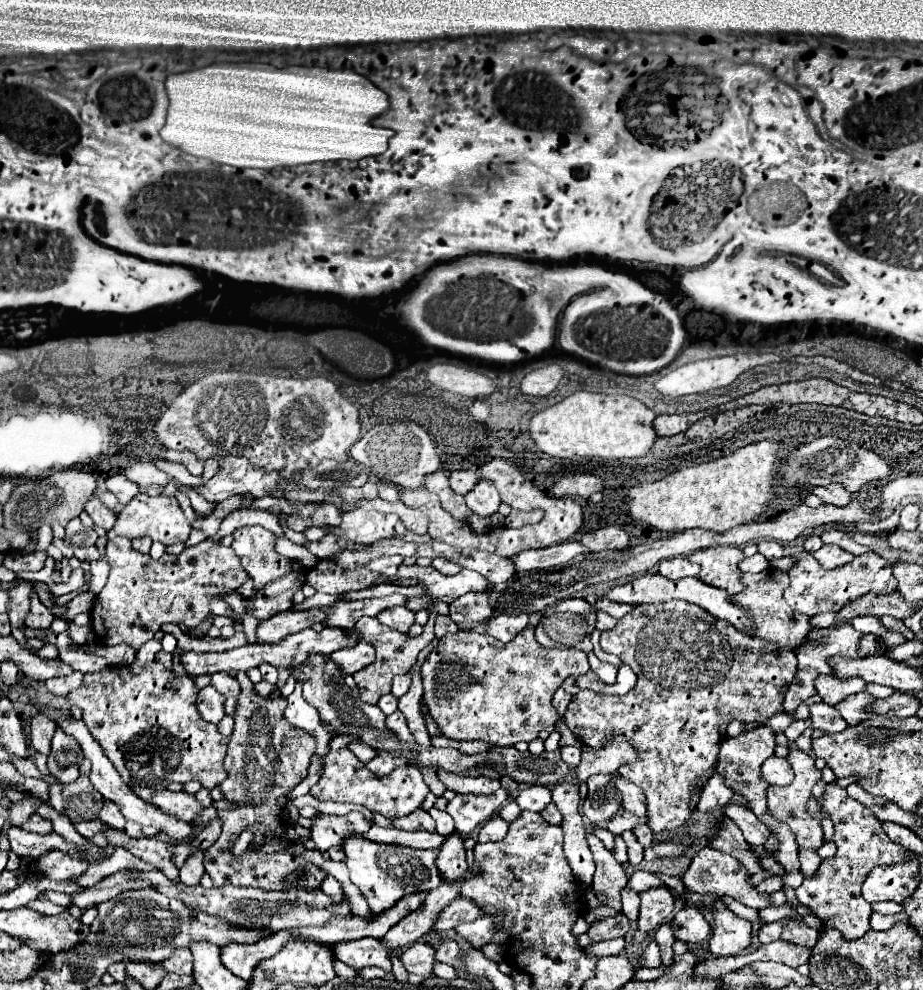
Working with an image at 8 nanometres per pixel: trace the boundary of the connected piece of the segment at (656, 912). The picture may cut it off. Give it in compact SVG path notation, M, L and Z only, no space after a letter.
M660 886L659 888L652 888L650 890L642 892L640 894L640 918L638 918L638 930L634 934L634 942L630 948L630 952L634 952L636 956L632 956L632 964L636 968L640 968L638 964L638 956L642 954L644 950L644 940L646 940L646 934L654 928L658 928L660 924L664 924L670 914L672 914L672 908L674 908L674 898L672 898L672 892L666 888L666 886Z

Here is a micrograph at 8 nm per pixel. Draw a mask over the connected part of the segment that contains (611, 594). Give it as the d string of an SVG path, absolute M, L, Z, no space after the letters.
M648 574L648 576L640 576L628 584L622 584L622 586L614 586L610 588L608 592L602 594L602 598L610 600L610 602L626 602L626 604L644 604L644 602L668 602L668 600L684 600L684 602L690 602L690 604L696 604L696 606L702 606L704 610L708 610L710 614L714 614L716 618L724 618L728 620L734 628L738 630L746 630L746 626L752 624L752 618L748 616L748 612L744 612L742 608L734 606L728 602L728 592L726 590L720 590L720 588L714 588L714 586L706 586L702 580L698 578L682 578L682 580L668 580L660 574Z

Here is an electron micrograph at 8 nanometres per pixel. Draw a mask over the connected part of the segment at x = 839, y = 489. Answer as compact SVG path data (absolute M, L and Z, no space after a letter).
M828 484L828 486L818 486L812 490L824 504L832 506L846 506L850 502L850 494L842 484Z

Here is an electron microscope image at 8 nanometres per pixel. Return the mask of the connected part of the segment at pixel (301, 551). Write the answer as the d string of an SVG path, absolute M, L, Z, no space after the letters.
M276 537L275 550L282 556L314 569L318 559L305 546L298 545L286 537Z

